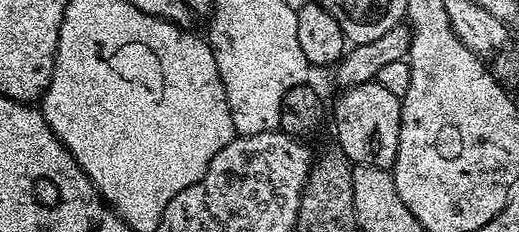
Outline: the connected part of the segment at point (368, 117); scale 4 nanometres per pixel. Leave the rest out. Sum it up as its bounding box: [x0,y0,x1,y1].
[332,80,402,169]

